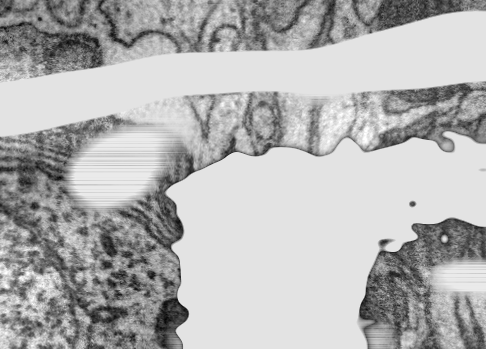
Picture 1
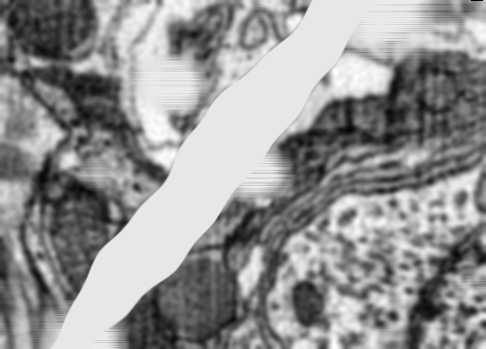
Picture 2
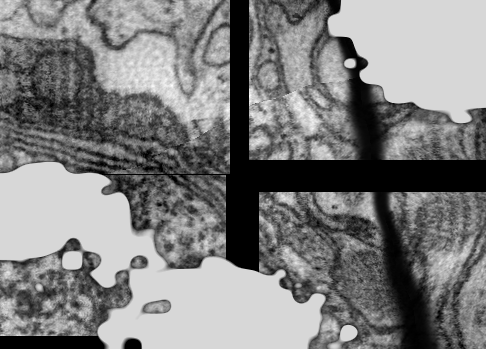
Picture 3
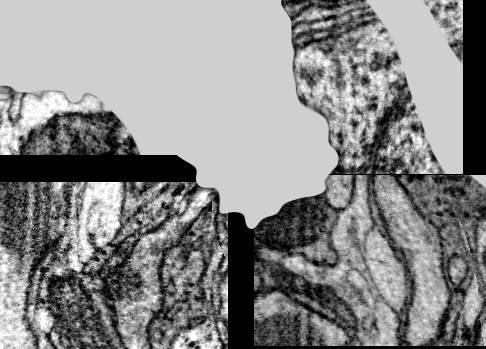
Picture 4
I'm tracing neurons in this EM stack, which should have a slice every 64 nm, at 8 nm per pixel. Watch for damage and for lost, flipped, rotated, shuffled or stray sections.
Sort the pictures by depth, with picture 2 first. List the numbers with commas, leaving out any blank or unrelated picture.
2, 3, 1, 4

